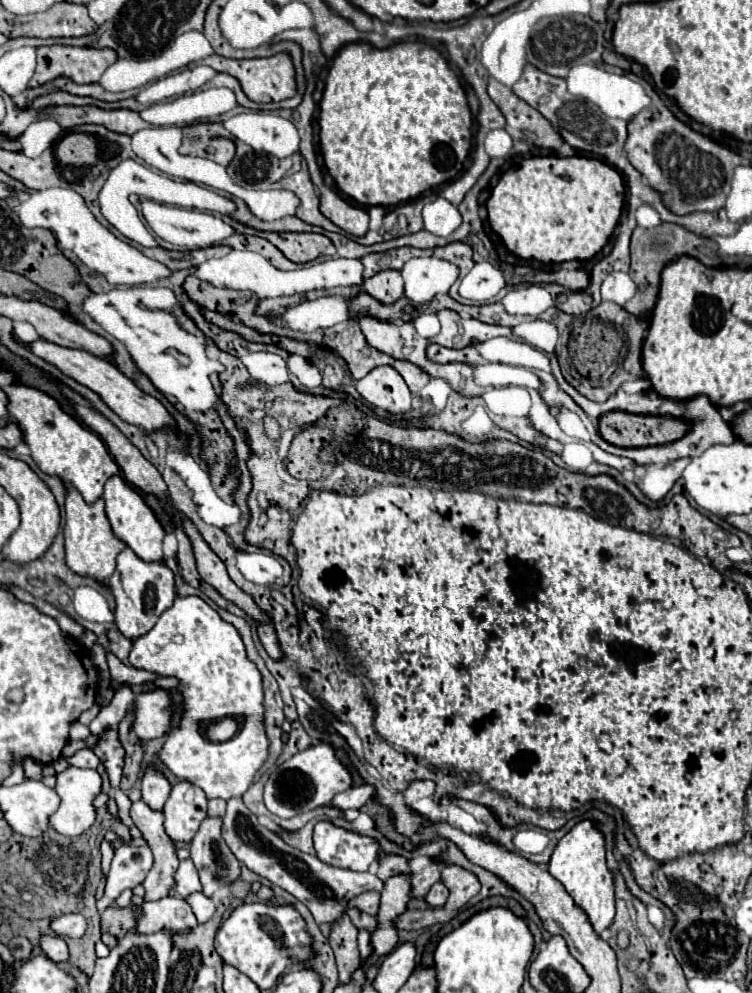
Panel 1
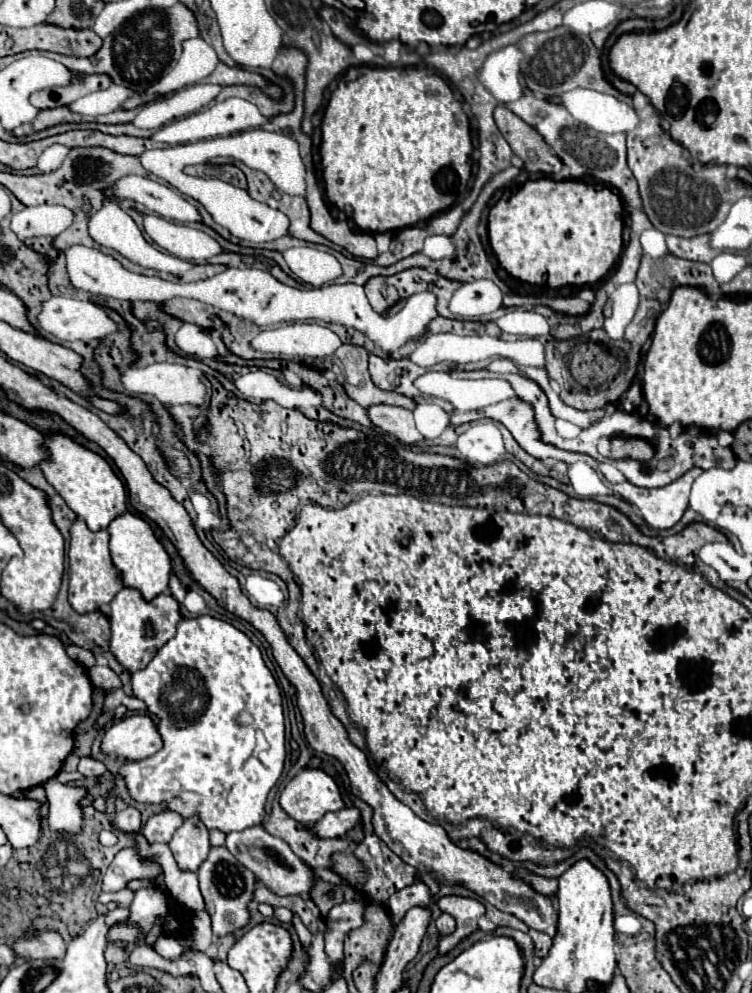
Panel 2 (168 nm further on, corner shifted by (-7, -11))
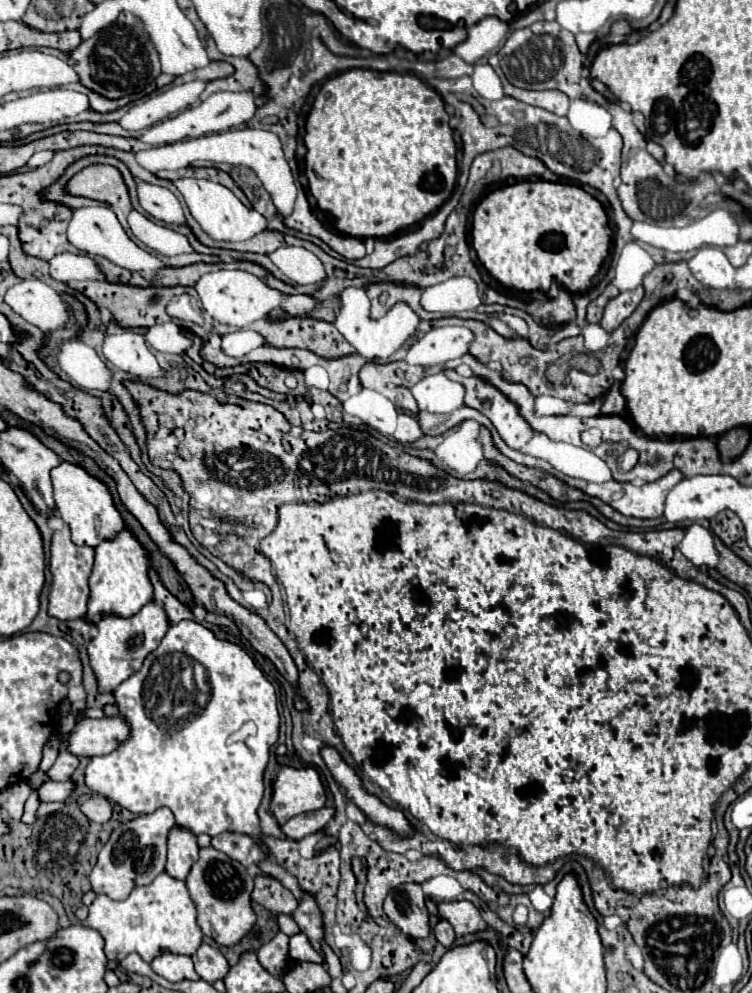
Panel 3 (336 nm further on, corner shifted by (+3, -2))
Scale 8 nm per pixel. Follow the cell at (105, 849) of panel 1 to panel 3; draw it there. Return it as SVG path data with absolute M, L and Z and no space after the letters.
M165 872L149 886L135 888L121 902L99 894L89 906L89 916L83 920L83 926L97 930L103 936L107 958L117 962L131 952L139 954L145 962L153 962L153 958L163 952L193 956L203 942L203 934L197 924L197 910L189 898L185 882L175 880Z

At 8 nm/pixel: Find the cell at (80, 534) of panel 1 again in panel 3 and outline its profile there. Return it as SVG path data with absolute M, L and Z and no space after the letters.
M65 524L57 530L51 538L51 558L49 558L49 572L51 572L51 590L49 590L49 608L47 614L57 620L75 620L85 618L87 614L87 598L89 598L89 574L93 568L95 550L89 546L75 546L71 542L69 526Z

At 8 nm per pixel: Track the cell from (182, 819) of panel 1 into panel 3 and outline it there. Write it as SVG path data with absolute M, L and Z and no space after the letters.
M175 826L169 832L169 856L167 856L165 872L171 878L185 880L193 862L197 860L197 854L199 854L197 838L189 830Z

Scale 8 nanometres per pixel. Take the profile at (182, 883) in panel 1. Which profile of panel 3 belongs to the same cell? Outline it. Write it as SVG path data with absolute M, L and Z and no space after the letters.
M43 782L37 788L37 796L41 802L63 802L73 792L73 782Z

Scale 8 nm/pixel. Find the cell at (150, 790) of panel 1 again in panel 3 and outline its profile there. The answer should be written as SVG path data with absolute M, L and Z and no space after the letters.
M155 810L153 814L137 816L131 820L125 828L121 824L117 830L113 830L109 842L99 852L99 860L89 876L91 888L95 894L107 894L113 900L127 898L129 892L137 886L147 886L165 870L167 860L167 834L175 826L175 818L171 810Z

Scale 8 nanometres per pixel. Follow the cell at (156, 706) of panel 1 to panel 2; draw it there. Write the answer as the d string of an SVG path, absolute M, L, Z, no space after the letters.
M131 715L111 725L105 735L101 749L115 753L125 759L147 759L163 747L159 731L149 715Z

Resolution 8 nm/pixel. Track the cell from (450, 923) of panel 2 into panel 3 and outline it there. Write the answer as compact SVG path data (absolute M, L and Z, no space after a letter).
M439 920L433 928L433 934L445 948L451 948L451 944L455 942L455 932L447 920Z

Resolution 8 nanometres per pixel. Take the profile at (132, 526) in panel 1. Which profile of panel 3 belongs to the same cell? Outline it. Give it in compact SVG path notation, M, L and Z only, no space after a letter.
M125 528L113 540L105 540L95 548L95 566L89 578L89 602L87 602L87 618L95 624L103 616L119 616L129 618L137 614L151 598L153 588L147 578L149 556L139 540Z

